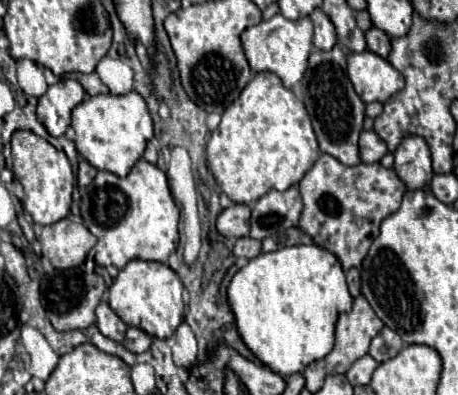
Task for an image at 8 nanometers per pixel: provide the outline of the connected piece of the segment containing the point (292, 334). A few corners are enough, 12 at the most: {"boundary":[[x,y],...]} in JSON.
{"boundary":[[315,244],[259,254],[227,296],[283,376],[327,356],[353,306]]}

